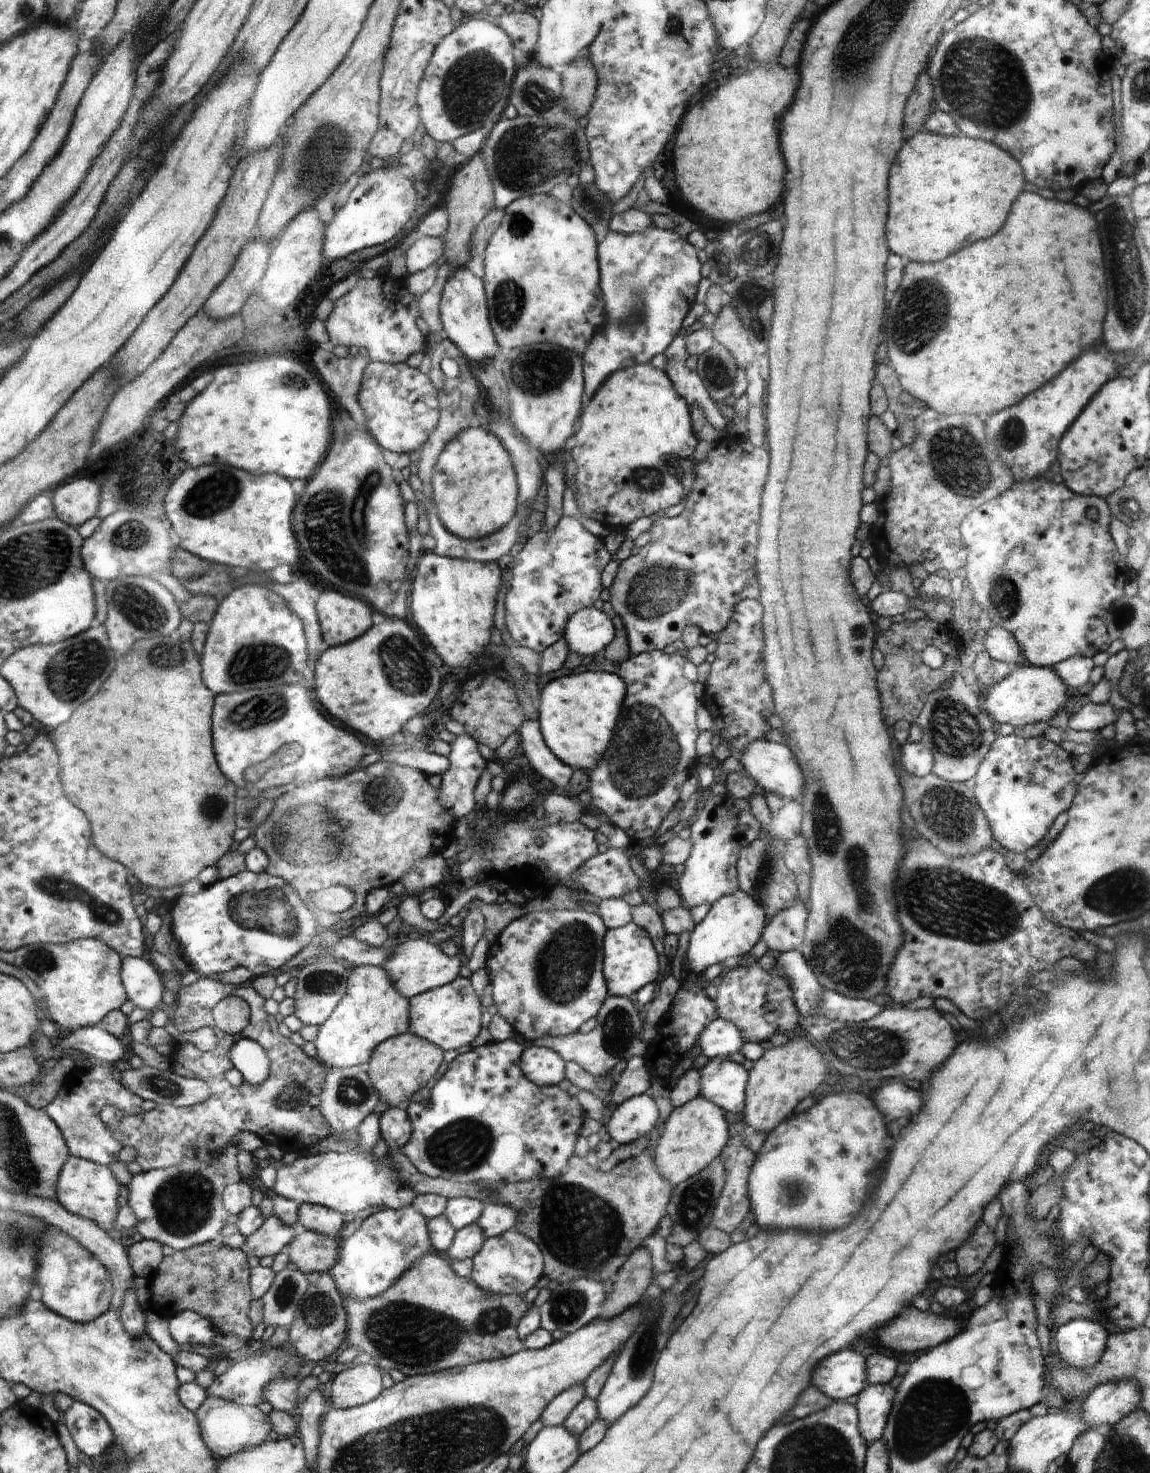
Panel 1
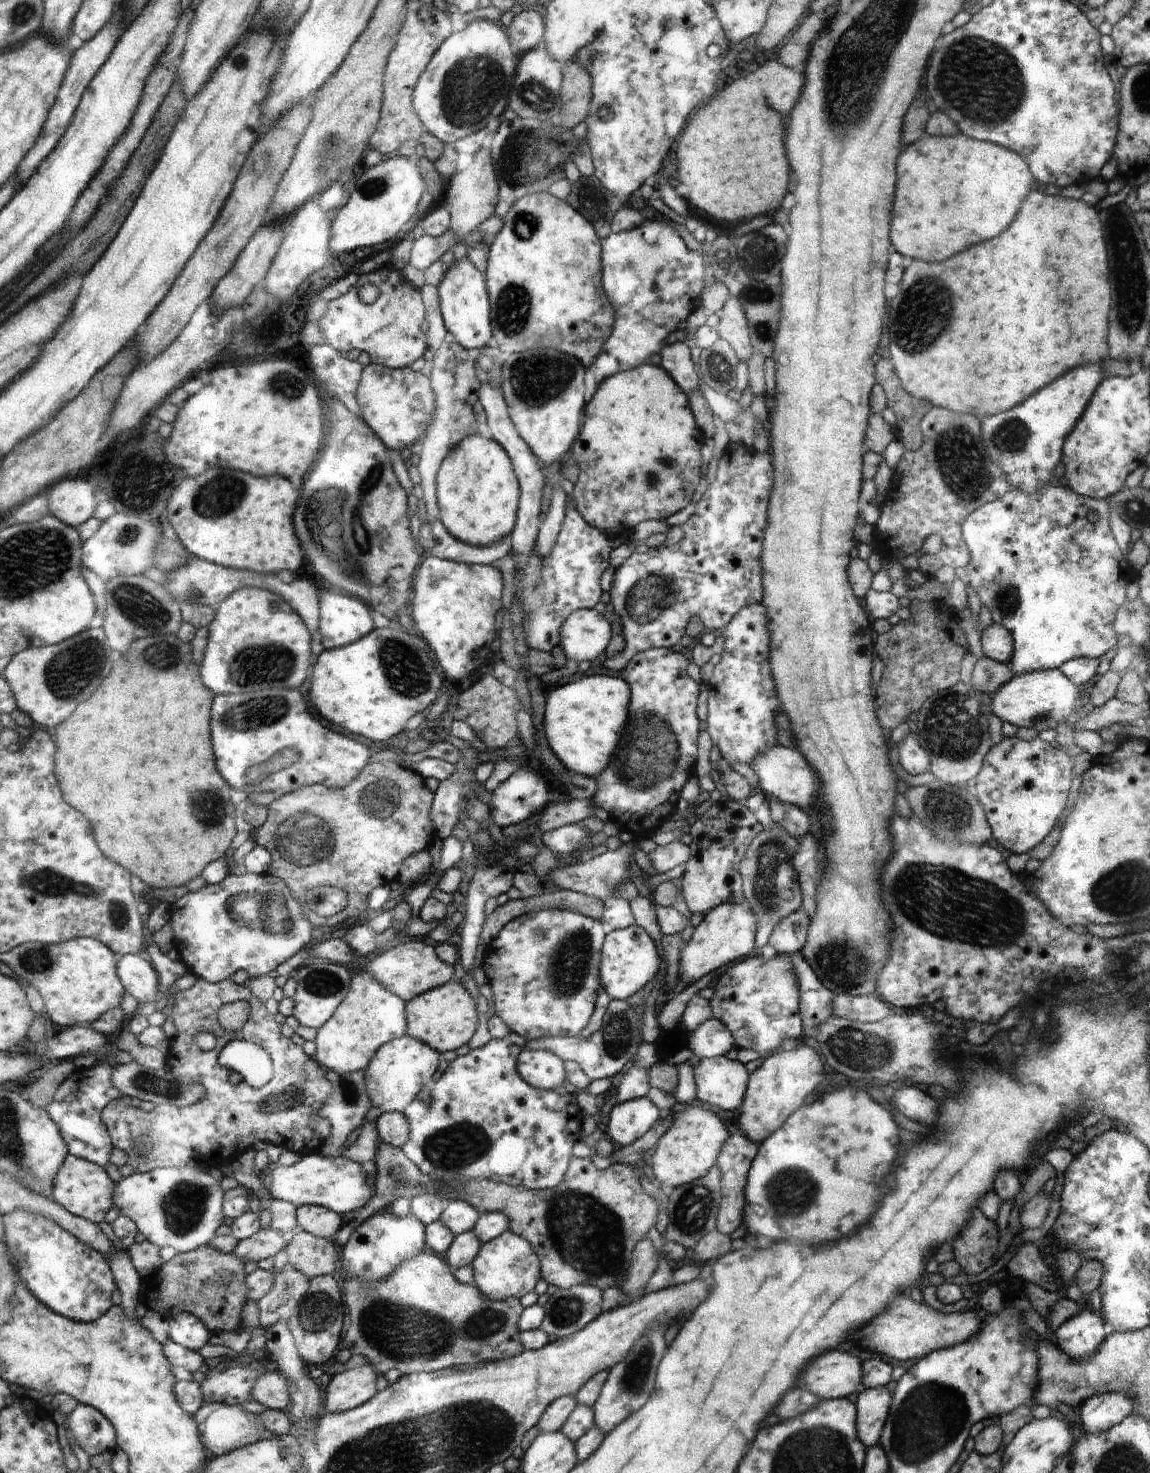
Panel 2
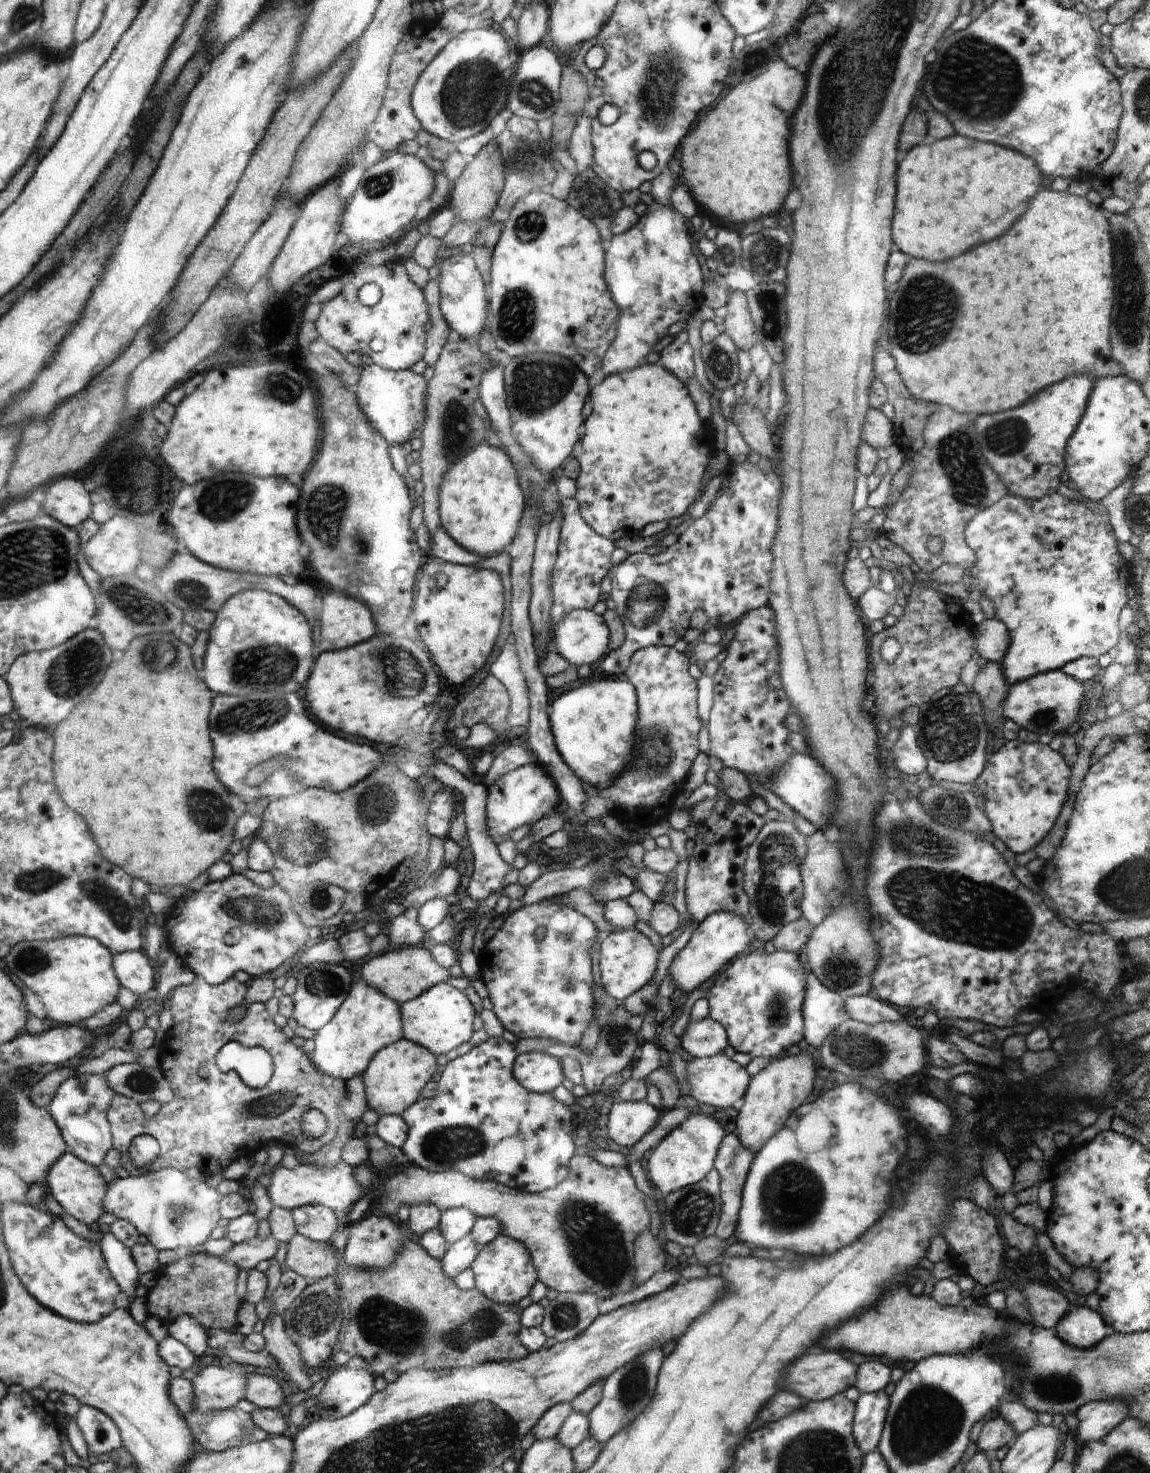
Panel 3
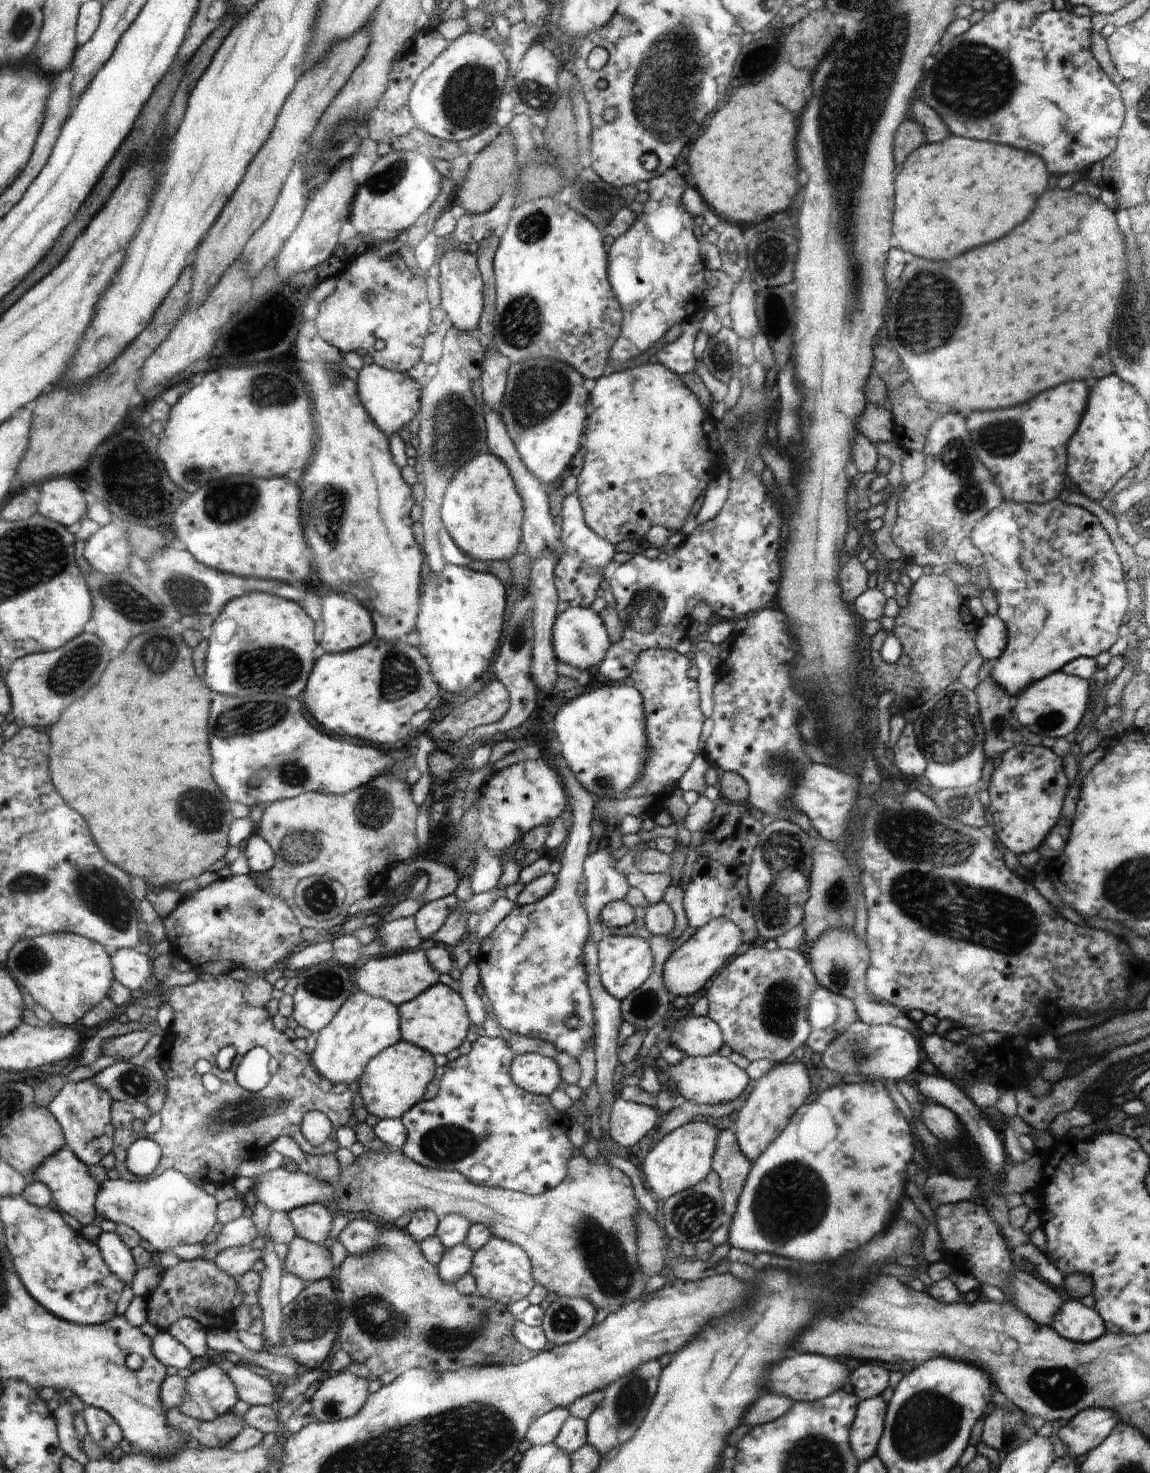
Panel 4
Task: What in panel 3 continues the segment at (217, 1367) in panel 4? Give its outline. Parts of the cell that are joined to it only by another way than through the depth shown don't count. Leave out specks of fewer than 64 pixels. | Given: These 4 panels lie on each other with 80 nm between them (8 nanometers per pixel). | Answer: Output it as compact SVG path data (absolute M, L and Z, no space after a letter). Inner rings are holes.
M210 1365L192 1382L197 1396L194 1411L213 1413L231 1409L244 1398L245 1380L240 1367Z

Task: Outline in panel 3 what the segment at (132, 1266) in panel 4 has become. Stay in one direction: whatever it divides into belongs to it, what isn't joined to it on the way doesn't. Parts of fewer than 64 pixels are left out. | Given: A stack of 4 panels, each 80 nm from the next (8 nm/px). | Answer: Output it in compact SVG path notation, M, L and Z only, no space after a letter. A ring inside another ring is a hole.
M113 1232L106 1234L101 1242L110 1270L127 1293L136 1298L135 1292L140 1284L141 1270L135 1259L133 1249L126 1246Z

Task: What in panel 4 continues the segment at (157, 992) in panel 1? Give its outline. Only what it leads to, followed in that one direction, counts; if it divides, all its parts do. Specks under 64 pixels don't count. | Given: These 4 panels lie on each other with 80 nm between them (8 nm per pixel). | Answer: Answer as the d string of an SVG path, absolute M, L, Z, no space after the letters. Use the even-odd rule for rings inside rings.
M123 948L113 954L117 979L132 990L144 988L153 975L153 958L147 950Z

